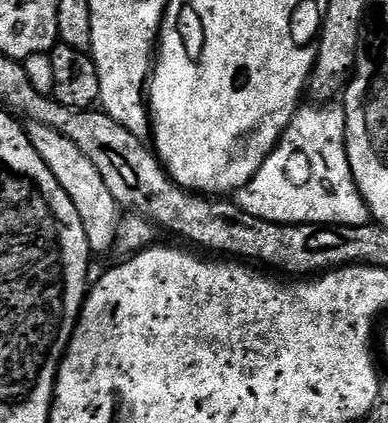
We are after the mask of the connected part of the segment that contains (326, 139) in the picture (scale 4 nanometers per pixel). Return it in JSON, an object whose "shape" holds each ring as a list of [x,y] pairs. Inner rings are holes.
{"shape":[[[340,104],[301,105],[284,130],[280,142],[243,188],[235,191],[234,202],[251,216],[278,223],[316,223],[331,226],[358,226],[370,222],[368,205],[358,192],[348,159],[346,116]]]}

